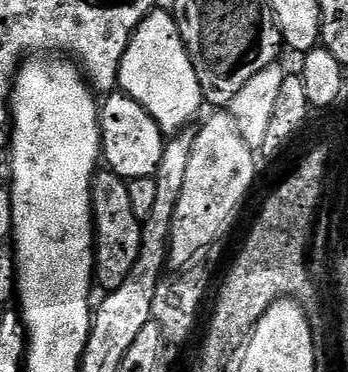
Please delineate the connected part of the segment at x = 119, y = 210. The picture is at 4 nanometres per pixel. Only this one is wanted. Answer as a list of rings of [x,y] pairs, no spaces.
[[[110,170],[96,175],[95,185],[91,187],[91,204],[95,207],[95,280],[103,290],[112,292],[129,278],[137,254],[141,254],[141,234],[143,225],[133,214],[127,181]]]

